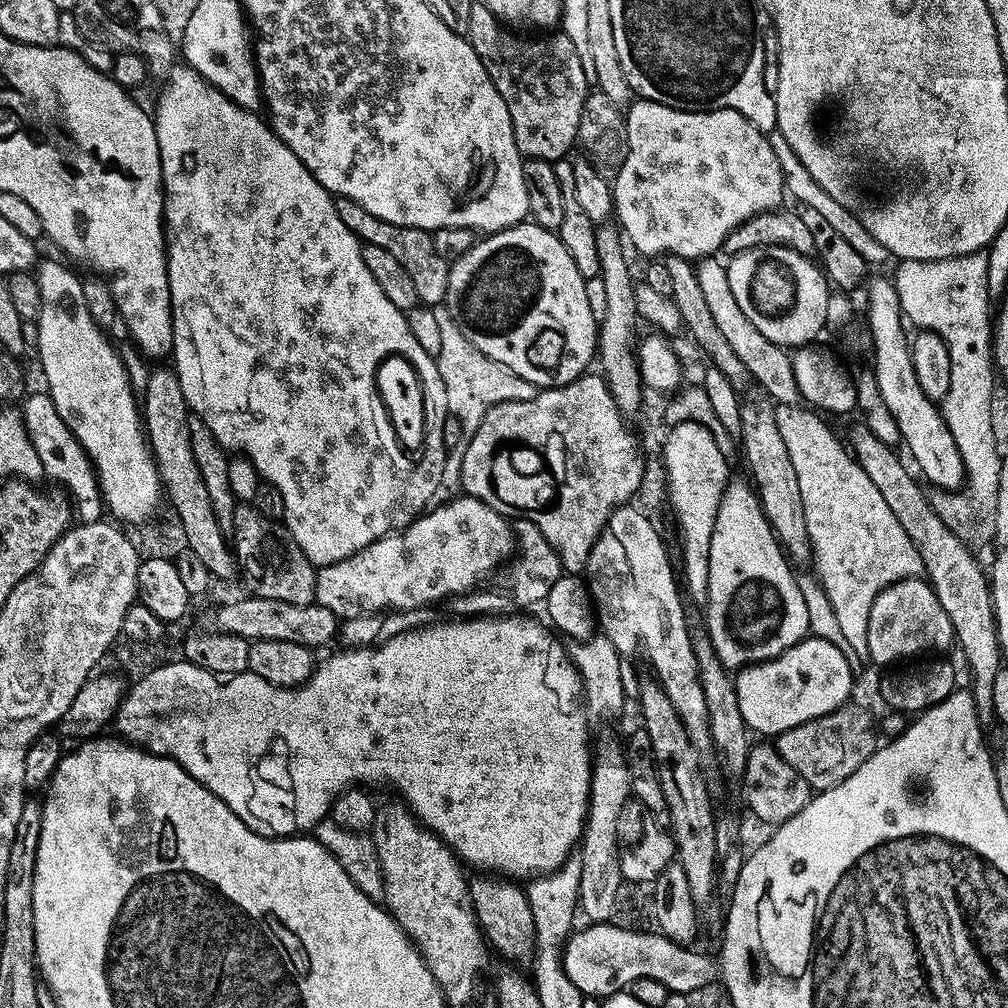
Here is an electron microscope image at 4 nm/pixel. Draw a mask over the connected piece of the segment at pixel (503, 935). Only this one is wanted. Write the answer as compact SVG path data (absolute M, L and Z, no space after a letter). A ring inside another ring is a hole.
M476 874L468 880L468 897L472 899L471 910L480 925L481 933L504 956L531 957L536 948L536 930L527 891L515 879L499 874Z

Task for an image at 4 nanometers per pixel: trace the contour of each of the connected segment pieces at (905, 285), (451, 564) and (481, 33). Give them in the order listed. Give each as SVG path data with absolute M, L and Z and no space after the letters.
M983 251L971 252L965 256L951 256L945 260L901 260L895 266L897 268L896 276L894 275L894 283L896 286L896 293L900 299L901 313L903 313L911 323L913 320L913 322L917 324L915 326L917 329L928 329L932 332L937 332L938 335L944 339L945 346L952 354L958 354L958 352L986 352L986 354L988 354L992 352L994 322L990 317L990 312L988 316L988 301L990 301L990 295L988 293L988 258Z
M460 494L433 512L425 511L417 515L405 532L397 531L395 534L382 536L350 558L323 565L316 573L315 603L332 611L338 618L351 622L359 616L383 613L383 608L424 608L427 604L438 603L439 600L447 601L449 598L465 595L479 589L483 585L480 583L513 555L514 528L507 522L509 523L489 504L483 504L473 496Z
M483 2L473 3L466 35L468 45L472 47L474 54L478 54L498 94L502 94L504 101L508 103L518 150L525 157L533 160L559 162L571 150L572 143L574 145L577 143L582 110L590 94L590 81L586 78L586 70L582 70L582 58L578 58L578 50L574 50L574 42L570 42L570 38L562 34L527 40L524 36L515 36L514 33L507 32L503 27L508 29Z

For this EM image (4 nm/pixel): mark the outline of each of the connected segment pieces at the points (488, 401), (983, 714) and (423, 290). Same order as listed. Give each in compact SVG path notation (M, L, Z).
M443 311L436 313L442 334L442 350L440 356L435 357L434 368L438 373L438 380L440 376L444 383L444 396L448 399L449 408L447 411L462 420L466 429L475 430L495 404L511 400L533 400L536 397L536 386L512 373L506 366L492 361L474 347L468 341L468 333L458 323L457 317Z
M857 424L851 430L850 442L848 441L848 444L859 465L866 470L867 477L874 483L874 486L878 486L879 493L882 494L886 504L890 506L891 513L898 518L899 524L906 530L907 536L914 541L916 549L919 550L919 556L924 562L927 579L938 594L938 600L942 603L942 608L950 616L957 645L959 646L960 644L968 662L972 676L970 691L975 700L976 713L980 723L984 726L988 725L988 722L993 723L995 721L993 714L994 681L995 675L1002 667L1002 655L996 630L991 587L985 571L983 570L982 572L977 560L968 550L969 545L955 531L945 526L944 520L933 510L929 495L925 494L923 488L916 482L917 477L914 474L913 477L901 460L893 453L895 451L891 445L876 438L873 432L863 424Z
M337 199L336 209L342 222L346 222L348 229L364 244L382 246L382 250L386 250L386 254L394 254L397 262L405 268L406 274L410 274L416 295L425 305L436 306L439 300L441 303L447 297L450 264L436 248L431 231L422 228L399 228L390 222L382 222L382 218L376 218L374 214L370 214L353 200Z

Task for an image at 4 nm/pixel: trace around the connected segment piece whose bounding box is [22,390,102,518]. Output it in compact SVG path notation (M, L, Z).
M47 390L34 392L23 401L22 411L24 413L24 425L30 434L30 442L34 446L34 450L38 450L38 458L44 467L45 477L49 481L52 479L57 480L60 484L65 484L65 486L60 486L67 489L75 507L77 509L80 507L85 512L85 517L99 517L102 512L102 497L100 486L96 483L92 461L88 459L88 453L81 448L76 436L58 414L58 410L52 401L52 395Z

